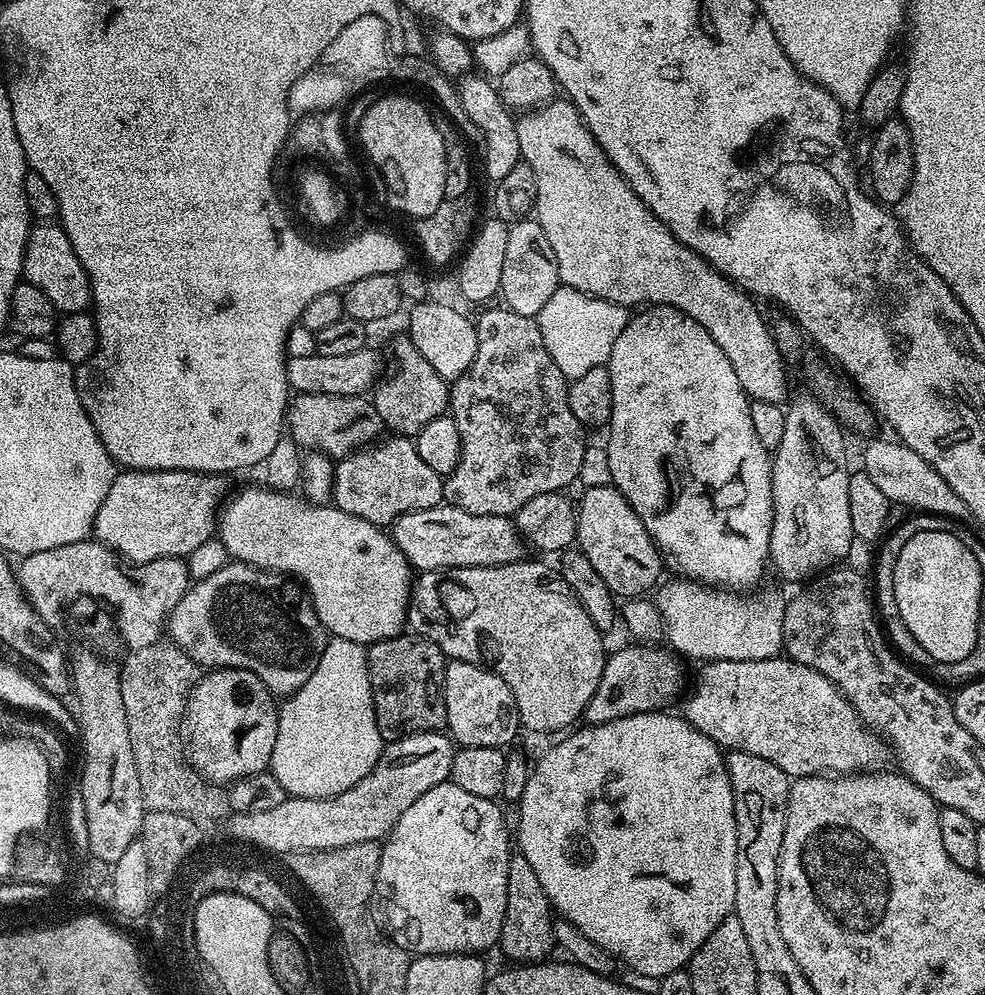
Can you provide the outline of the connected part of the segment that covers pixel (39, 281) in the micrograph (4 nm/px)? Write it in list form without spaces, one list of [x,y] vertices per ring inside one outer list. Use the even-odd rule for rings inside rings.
[[[40,222],[29,232],[22,276],[27,283],[38,286],[38,290],[42,290],[46,298],[50,298],[57,313],[82,312],[92,303],[92,287],[86,270],[82,262],[78,262],[74,246],[70,246],[70,238],[66,238],[59,223]]]

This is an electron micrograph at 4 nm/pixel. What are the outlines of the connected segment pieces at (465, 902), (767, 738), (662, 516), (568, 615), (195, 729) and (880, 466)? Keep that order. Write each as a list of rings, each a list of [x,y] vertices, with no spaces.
[[[445,782],[434,786],[434,790],[426,790],[410,810],[398,818],[398,822],[388,833],[383,841],[380,850],[380,865],[376,871],[376,892],[384,899],[384,912],[388,915],[388,924],[392,927],[390,939],[392,943],[397,944],[402,950],[416,956],[441,956],[442,954],[458,954],[466,952],[469,954],[484,954],[488,947],[495,945],[500,938],[502,922],[506,914],[506,890],[508,889],[508,863],[514,855],[513,849],[508,849],[508,840],[510,844],[510,824],[504,821],[504,812],[496,805],[495,799],[487,800],[478,798],[470,794],[467,790],[462,790],[462,786]]]
[[[781,654],[772,658],[765,658],[762,661],[714,661],[710,660],[699,665],[700,673],[696,676],[696,685],[687,693],[688,701],[684,704],[682,715],[685,720],[689,720],[694,727],[702,734],[706,734],[721,749],[728,752],[745,752],[746,754],[758,754],[758,758],[766,758],[766,762],[774,762],[774,766],[785,770],[792,768],[804,768],[800,770],[810,770],[813,776],[825,774],[855,774],[855,773],[875,773],[883,769],[884,763],[890,760],[890,748],[887,743],[876,732],[865,724],[862,717],[856,712],[854,706],[847,697],[836,688],[830,678],[824,677],[818,670],[811,669],[810,666],[802,665],[791,660],[787,655]]]
[[[654,304],[637,311],[629,319],[626,330],[618,336],[614,350],[606,365],[610,376],[610,394],[613,395],[612,417],[606,424],[608,430],[608,472],[611,483],[630,502],[630,506],[642,518],[642,526],[656,543],[661,557],[673,568],[675,575],[701,584],[715,586],[720,590],[744,590],[758,583],[764,576],[764,567],[769,567],[769,550],[772,526],[772,461],[770,450],[758,442],[754,421],[750,418],[752,400],[742,390],[730,358],[722,354],[722,346],[710,338],[710,334],[694,318],[682,314],[682,310],[669,304]]]
[[[531,558],[498,566],[439,568],[433,572],[420,572],[408,598],[406,624],[415,635],[438,645],[445,657],[479,662],[500,675],[514,694],[521,725],[532,732],[563,733],[571,729],[583,717],[602,679],[606,659],[605,637],[598,626],[590,622],[590,614],[586,614],[574,590],[570,590],[564,580],[554,578],[553,565],[551,568]]]
[[[214,668],[205,671],[197,680],[196,685],[188,692],[188,700],[184,703],[184,719],[182,721],[182,744],[186,751],[187,759],[190,761],[193,768],[204,777],[205,780],[217,785],[227,786],[233,780],[241,780],[250,774],[258,774],[265,771],[267,765],[264,760],[268,760],[268,752],[272,752],[272,736],[278,738],[278,711],[277,697],[273,696],[271,690],[264,685],[262,678],[258,678],[258,674],[250,674],[250,670],[242,670],[241,668]]]
[[[895,438],[888,440],[874,440],[864,448],[864,464],[862,470],[875,482],[878,490],[886,494],[886,498],[893,505],[905,504],[914,508],[917,513],[932,513],[935,516],[951,517],[953,521],[960,522],[968,516],[968,507],[950,486],[946,486],[946,478],[922,458],[922,454],[914,454],[905,444]]]

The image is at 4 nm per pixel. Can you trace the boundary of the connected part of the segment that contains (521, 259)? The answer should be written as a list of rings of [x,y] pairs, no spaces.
[[[534,218],[511,223],[499,291],[501,298],[504,298],[505,307],[514,310],[515,313],[534,318],[560,285],[557,258],[554,257],[554,250],[550,250],[550,242],[547,241],[541,224]]]

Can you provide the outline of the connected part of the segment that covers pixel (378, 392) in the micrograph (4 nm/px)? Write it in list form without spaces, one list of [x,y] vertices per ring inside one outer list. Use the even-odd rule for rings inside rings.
[[[406,334],[392,344],[392,356],[396,359],[396,369],[385,375],[377,383],[370,399],[378,410],[378,418],[382,418],[385,429],[397,436],[414,438],[426,426],[426,422],[434,422],[434,418],[445,415],[450,408],[450,384],[442,379],[438,370],[422,358],[418,346]]]

